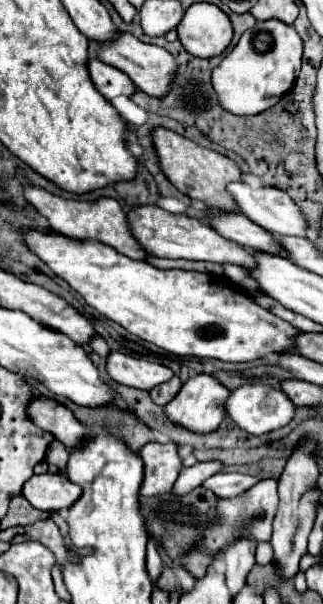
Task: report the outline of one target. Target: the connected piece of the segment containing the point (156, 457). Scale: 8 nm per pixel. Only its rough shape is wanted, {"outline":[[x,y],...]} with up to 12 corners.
{"outline":[[174,443],[140,449],[140,495],[168,493],[182,469]]}

